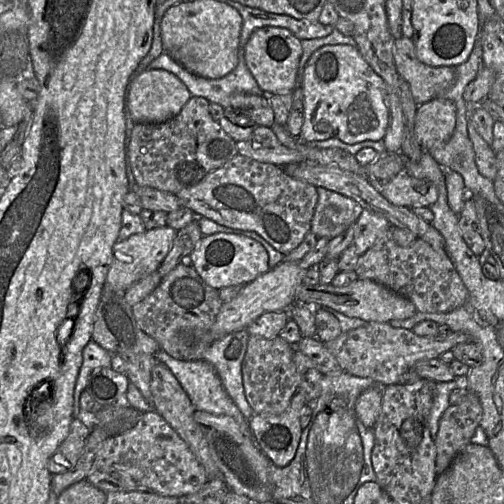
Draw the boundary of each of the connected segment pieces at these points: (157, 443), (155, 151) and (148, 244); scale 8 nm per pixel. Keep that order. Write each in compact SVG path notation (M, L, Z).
M155 410L143 413L133 428L108 437L86 479L105 493L140 491L164 497L194 494L209 480L188 445Z
M191 97L180 113L162 124L136 123L128 144L133 177L138 186L176 195L195 186L206 175L223 167L238 153L236 142L209 113L209 102Z
M164 226L145 230L142 233L131 235L126 240L117 241L113 248L113 262L104 284L104 291L113 289L126 292L132 284L157 271L169 253L176 235L176 230Z

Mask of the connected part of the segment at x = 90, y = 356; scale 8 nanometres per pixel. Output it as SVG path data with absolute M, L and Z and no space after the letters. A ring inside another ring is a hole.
M91 340L83 350L83 362L80 368L74 390L73 416L78 417L80 413L80 397L86 390L90 377L94 370L100 368L111 368L112 354Z

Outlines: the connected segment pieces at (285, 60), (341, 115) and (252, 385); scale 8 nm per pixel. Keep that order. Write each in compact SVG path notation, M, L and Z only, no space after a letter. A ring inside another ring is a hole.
M263 27L255 30L244 48L245 64L265 94L286 94L296 87L296 76L302 56L301 41L289 30Z
M328 45L318 49L306 63L301 88L304 96L304 123L300 136L304 141L336 138L346 144L356 144L384 139L388 126L386 84L364 60L357 47Z
M249 335L242 362L242 382L245 397L254 414L283 413L299 386L299 375L294 363L295 349L279 337L265 339Z

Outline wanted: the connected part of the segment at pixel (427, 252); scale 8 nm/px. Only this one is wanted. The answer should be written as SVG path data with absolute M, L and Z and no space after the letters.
M387 233L360 256L355 272L358 279L375 281L407 298L419 312L451 312L461 307L468 298L468 290L446 250L435 250L422 239L401 247Z

